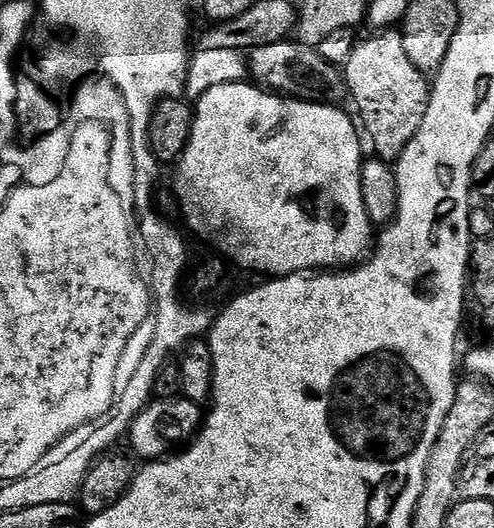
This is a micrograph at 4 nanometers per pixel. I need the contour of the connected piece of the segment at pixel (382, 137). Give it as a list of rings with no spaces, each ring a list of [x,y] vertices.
[[[387,28],[382,32],[375,32],[372,38],[367,38],[358,43],[349,56],[349,60],[345,66],[342,67],[341,73],[347,83],[347,92],[350,101],[353,103],[355,101],[355,106],[359,109],[359,114],[363,117],[362,129],[365,131],[367,129],[367,134],[371,137],[371,142],[375,145],[374,153],[378,157],[382,158],[384,162],[394,163],[400,156],[405,152],[405,148],[409,148],[409,140],[413,140],[413,136],[417,136],[417,128],[421,128],[421,120],[425,120],[425,112],[429,108],[429,100],[431,99],[431,92],[433,89],[432,83],[429,81],[428,75],[422,74],[417,68],[417,64],[413,64],[413,60],[409,60],[409,55],[405,52],[405,40],[403,39],[402,33],[395,28]]]

